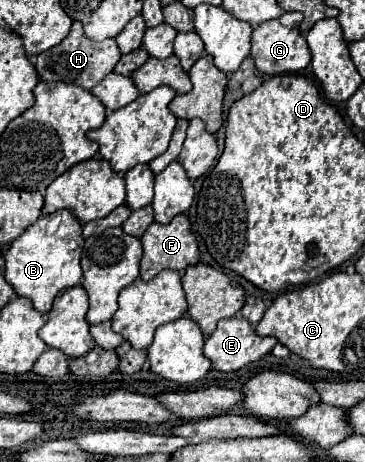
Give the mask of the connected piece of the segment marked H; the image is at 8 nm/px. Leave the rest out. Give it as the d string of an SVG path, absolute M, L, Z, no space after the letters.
M74 21L72 23L72 29L68 33L68 37L58 43L56 47L40 53L36 57L36 71L40 75L42 81L62 81L62 83L74 83L78 87L84 87L84 89L92 89L96 87L108 73L114 71L114 65L118 63L120 59L120 49L116 47L116 41L114 39L104 39L100 43L88 39L84 35L84 29L82 29L82 23Z

